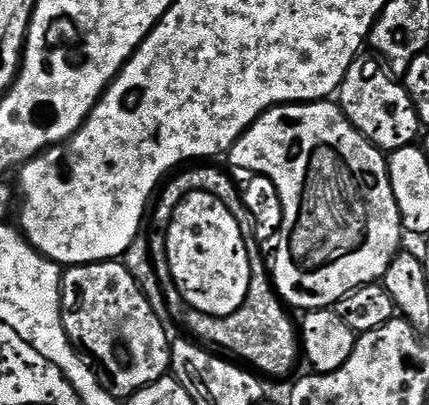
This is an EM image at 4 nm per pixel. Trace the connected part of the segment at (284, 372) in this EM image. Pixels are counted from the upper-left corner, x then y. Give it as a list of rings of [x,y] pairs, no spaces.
[[[255,252],[255,262],[250,262],[250,266],[249,294],[245,294],[242,306],[228,316],[206,317],[203,323],[207,324],[193,325],[190,335],[204,345],[214,346],[216,349],[224,348],[219,349],[224,353],[232,352],[227,353],[232,357],[240,356],[235,358],[250,366],[256,373],[268,372],[271,376],[287,376],[295,364],[295,359],[300,359],[301,356],[301,340],[297,335],[296,321],[295,324],[291,321],[292,313],[275,290],[273,276],[268,265],[266,268],[263,252]]]

